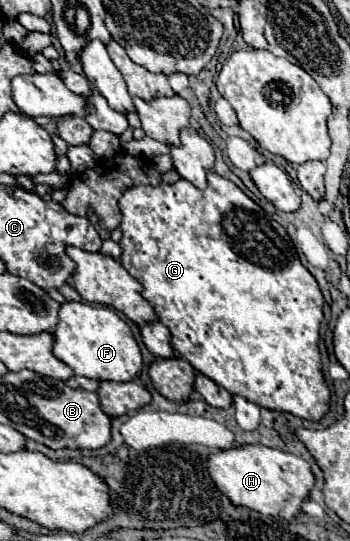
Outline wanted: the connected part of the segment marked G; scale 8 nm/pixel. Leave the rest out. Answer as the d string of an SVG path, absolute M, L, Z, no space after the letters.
M210 170L208 174L210 174L210 180L208 180L208 188L206 190L198 190L194 184L190 184L184 178L180 178L174 184L160 182L158 186L132 186L132 188L128 188L122 194L120 202L118 202L120 212L122 212L122 222L120 222L122 240L118 242L120 248L122 248L120 262L144 286L142 296L154 306L158 320L170 330L170 334L172 334L172 348L182 358L186 358L194 366L194 370L198 370L204 376L212 378L218 386L226 388L230 394L244 396L246 400L250 400L250 402L254 402L254 404L258 404L262 408L282 410L282 412L290 412L294 416L318 422L326 414L326 410L330 406L330 392L328 392L328 386L326 386L324 376L322 376L322 364L320 364L320 354L318 354L320 322L324 318L324 314L322 314L324 298L322 298L322 292L318 288L318 282L302 266L302 262L298 260L298 252L292 246L290 236L286 234L286 230L276 220L272 220L232 180L222 178L214 170Z

